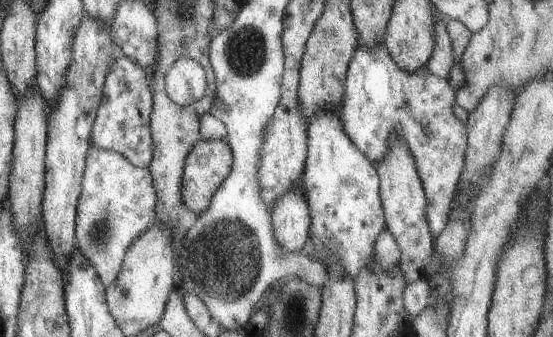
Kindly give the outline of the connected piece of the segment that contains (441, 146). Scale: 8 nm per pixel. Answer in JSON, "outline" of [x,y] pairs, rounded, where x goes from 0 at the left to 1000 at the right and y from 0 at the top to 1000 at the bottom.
{"outline":[[[676,128],[673,139],[646,134],[622,240],[611,335],[629,412],[673,487],[698,460],[707,398],[732,418],[763,546],[769,647],[785,709],[807,668],[844,421],[841,362],[819,341],[821,270],[810,237],[727,211],[705,175],[694,134]]]}

